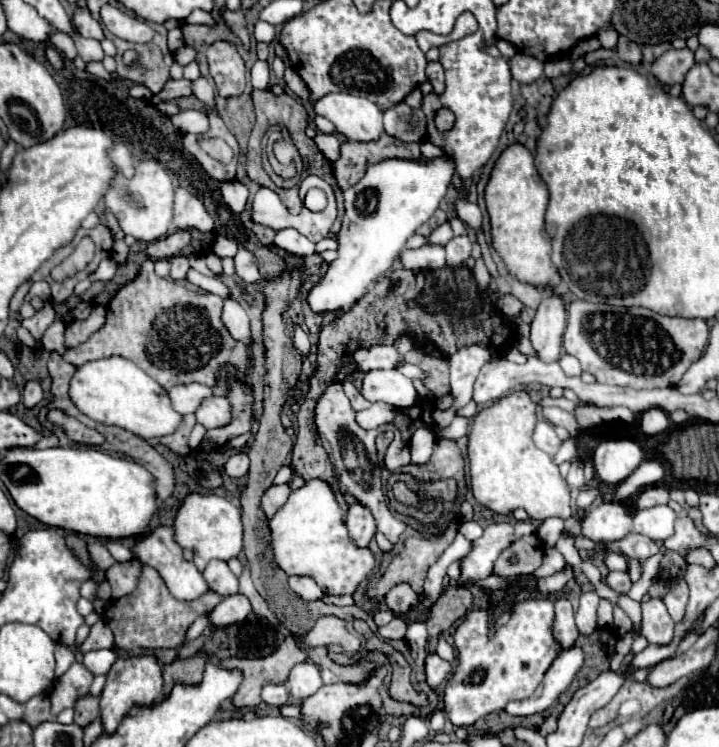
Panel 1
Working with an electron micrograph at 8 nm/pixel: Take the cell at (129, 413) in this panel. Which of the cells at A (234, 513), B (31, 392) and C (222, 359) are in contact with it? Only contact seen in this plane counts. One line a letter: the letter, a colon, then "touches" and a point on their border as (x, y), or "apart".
A: apart
B: apart
C: touches (132, 362)

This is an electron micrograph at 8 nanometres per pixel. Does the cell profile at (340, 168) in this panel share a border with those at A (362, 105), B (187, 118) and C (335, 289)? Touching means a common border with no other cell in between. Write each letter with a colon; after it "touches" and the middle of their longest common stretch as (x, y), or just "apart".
A: touches (365, 141)
B: apart
C: touches (380, 162)

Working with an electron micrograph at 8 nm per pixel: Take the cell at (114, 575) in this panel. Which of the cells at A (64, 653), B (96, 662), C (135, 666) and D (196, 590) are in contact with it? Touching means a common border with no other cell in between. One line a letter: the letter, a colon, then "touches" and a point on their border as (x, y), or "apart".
A: apart
B: apart
C: apart
D: touches (139, 560)

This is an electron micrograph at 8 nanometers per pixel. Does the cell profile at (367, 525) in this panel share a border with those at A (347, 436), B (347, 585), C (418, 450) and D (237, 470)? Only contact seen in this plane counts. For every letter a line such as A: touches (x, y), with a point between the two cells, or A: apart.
A: touches (369, 509)
B: touches (350, 535)
C: apart
D: apart

